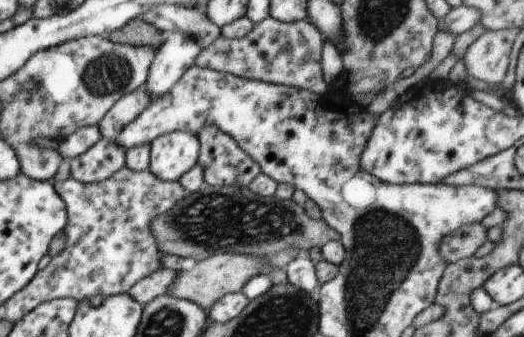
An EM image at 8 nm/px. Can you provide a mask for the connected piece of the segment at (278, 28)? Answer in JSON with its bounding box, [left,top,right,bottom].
[195,16,331,95]

